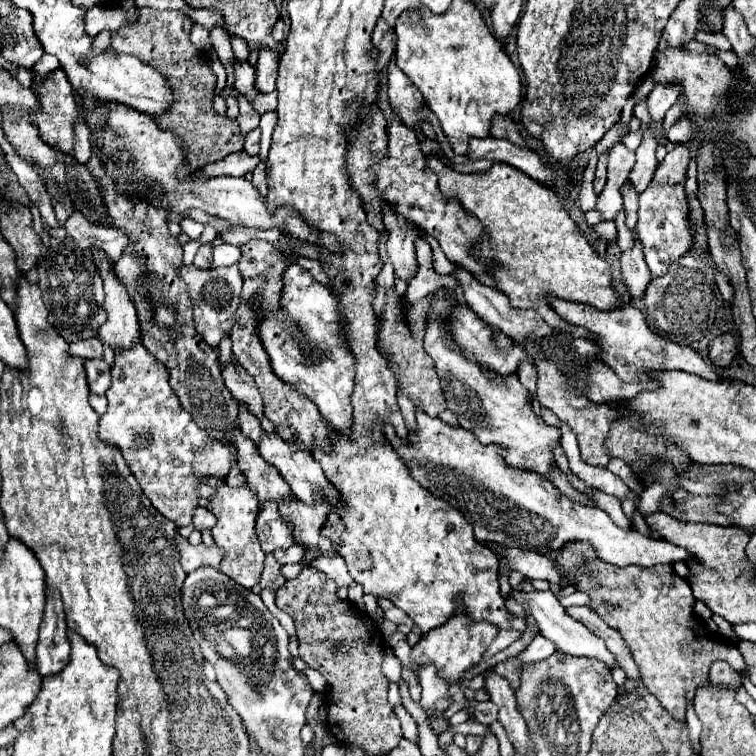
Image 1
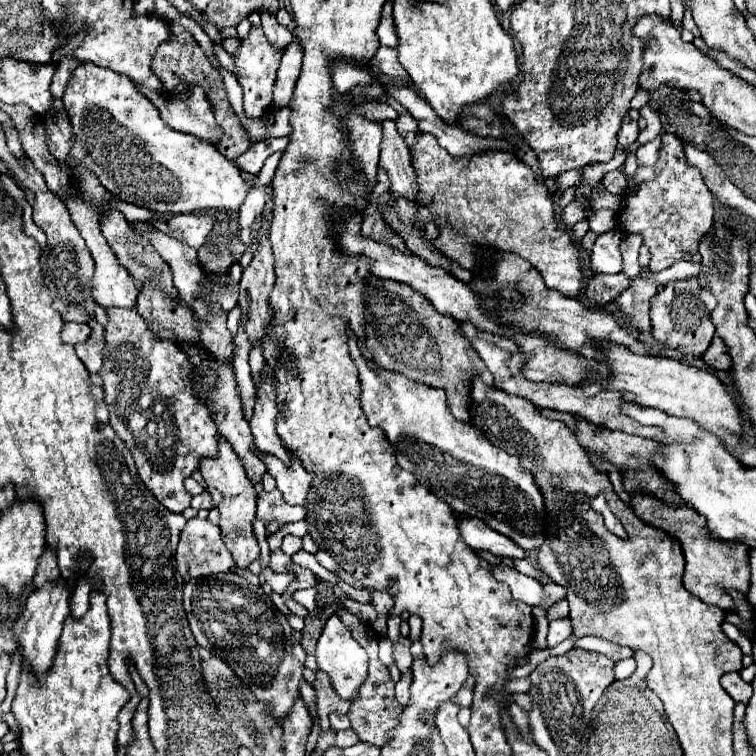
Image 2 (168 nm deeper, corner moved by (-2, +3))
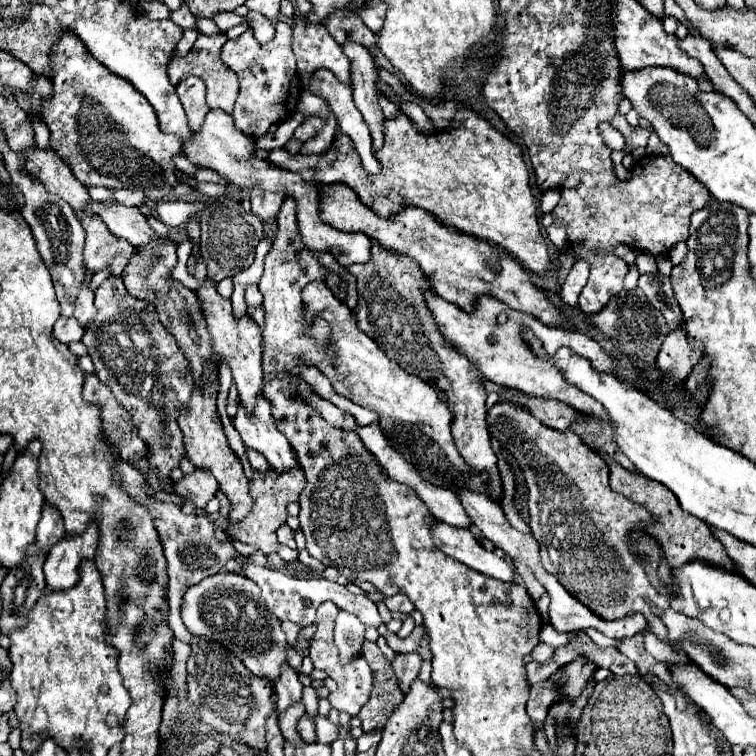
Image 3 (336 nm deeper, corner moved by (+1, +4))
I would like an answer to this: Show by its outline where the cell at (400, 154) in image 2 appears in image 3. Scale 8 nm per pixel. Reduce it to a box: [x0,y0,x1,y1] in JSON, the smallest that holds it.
[342,41,384,151]

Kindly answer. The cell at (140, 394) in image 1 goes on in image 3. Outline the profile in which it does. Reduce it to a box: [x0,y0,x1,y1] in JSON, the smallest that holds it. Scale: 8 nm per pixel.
[82,275,194,505]

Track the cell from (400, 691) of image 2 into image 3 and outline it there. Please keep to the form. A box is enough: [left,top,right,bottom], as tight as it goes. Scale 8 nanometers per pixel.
[392,653,422,693]

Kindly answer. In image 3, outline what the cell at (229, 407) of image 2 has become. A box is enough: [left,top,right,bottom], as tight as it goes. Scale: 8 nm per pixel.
[122,237,218,385]

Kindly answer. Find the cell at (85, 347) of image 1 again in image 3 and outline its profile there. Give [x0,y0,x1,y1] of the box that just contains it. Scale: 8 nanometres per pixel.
[52,317,84,343]

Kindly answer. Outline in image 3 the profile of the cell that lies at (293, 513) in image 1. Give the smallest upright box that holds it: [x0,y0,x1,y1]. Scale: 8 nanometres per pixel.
[234,395,296,473]

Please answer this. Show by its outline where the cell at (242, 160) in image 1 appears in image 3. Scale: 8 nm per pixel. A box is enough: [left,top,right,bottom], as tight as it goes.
[268,105,548,273]

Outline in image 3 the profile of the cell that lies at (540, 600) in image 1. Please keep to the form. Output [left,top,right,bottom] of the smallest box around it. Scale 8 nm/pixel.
[430,519,516,583]

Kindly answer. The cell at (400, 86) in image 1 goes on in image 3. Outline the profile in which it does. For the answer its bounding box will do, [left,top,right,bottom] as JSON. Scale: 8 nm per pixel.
[324,11,376,49]

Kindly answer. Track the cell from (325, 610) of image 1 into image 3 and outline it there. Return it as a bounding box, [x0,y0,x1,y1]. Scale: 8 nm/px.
[358,641,404,733]

